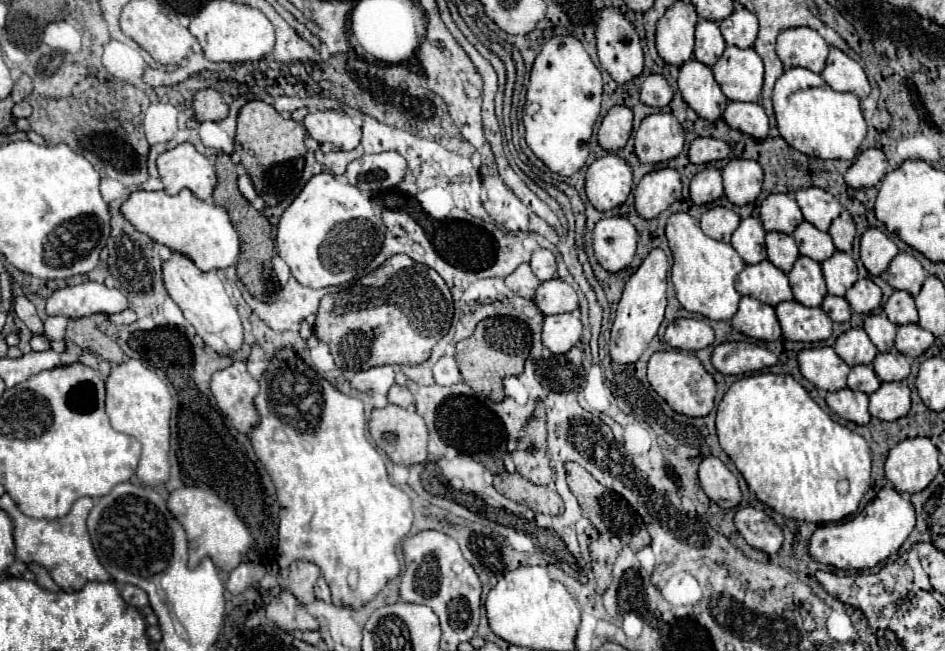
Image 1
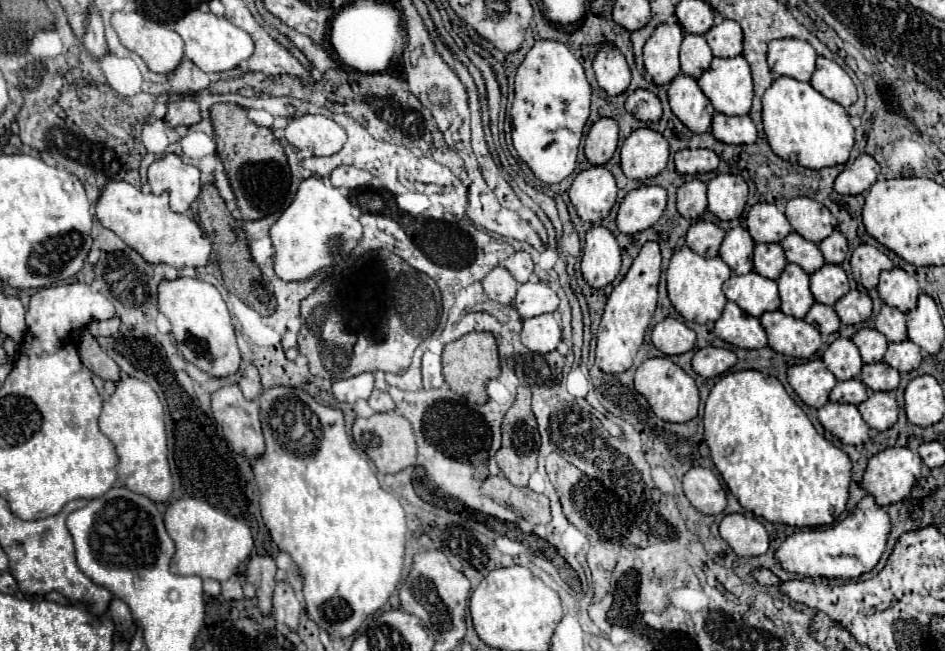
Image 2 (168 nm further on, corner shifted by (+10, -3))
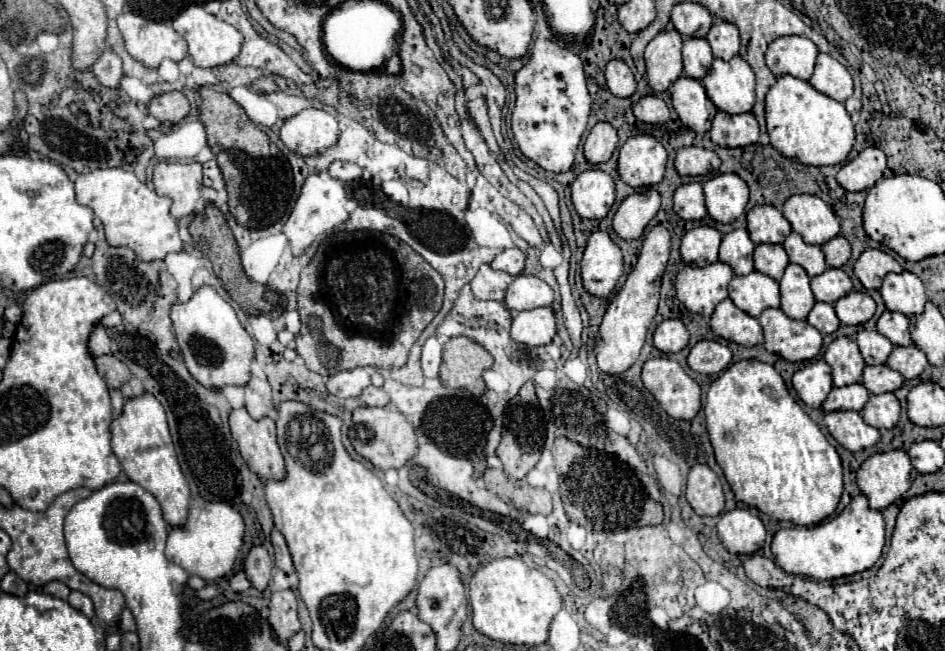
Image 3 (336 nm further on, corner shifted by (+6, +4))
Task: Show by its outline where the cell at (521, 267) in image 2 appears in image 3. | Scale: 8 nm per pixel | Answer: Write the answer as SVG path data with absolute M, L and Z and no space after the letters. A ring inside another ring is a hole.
M519 248L503 250L501 254L495 256L495 260L491 262L491 268L497 268L511 276L519 276L525 270L525 254Z

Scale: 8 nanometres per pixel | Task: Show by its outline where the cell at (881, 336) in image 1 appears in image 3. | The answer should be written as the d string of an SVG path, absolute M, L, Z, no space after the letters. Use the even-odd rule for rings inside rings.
M859 330L855 336L865 364L885 364L893 344L877 330Z

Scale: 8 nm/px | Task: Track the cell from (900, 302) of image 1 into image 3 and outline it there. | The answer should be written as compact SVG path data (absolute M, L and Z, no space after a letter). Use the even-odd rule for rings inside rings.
M885 310L881 314L881 318L877 320L877 330L887 336L891 340L893 346L901 346L901 344L911 344L911 336L909 336L909 318L901 312L891 312Z

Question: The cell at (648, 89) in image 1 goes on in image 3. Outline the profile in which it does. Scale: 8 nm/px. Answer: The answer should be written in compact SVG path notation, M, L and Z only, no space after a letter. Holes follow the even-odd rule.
M655 94L641 96L633 104L633 112L635 112L637 120L647 122L647 124L665 124L669 120L667 104L659 96L655 96Z

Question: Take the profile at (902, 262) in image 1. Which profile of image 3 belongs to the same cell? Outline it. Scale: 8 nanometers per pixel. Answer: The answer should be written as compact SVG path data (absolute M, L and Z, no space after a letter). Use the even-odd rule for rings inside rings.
M889 272L883 278L881 296L885 300L885 306L893 312L901 314L921 314L927 302L925 286L913 272Z

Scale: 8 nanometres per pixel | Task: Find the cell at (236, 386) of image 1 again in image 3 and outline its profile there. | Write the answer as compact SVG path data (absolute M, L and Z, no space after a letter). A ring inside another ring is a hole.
M247 408L231 410L229 414L231 436L239 446L239 452L251 472L259 474L259 478L283 478L285 462L277 446L275 438L275 422L265 416L255 420L249 416Z

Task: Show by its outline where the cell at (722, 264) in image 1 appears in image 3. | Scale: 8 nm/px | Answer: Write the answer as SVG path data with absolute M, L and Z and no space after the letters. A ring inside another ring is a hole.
M713 262L703 268L685 264L677 274L677 298L687 310L709 318L719 302L727 298L727 284L733 278L733 268L725 262Z

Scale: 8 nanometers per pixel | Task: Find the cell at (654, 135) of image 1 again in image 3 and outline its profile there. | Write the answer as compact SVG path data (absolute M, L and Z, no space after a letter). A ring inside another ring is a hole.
M639 134L629 138L621 150L617 168L625 184L639 188L639 186L653 186L661 182L665 174L667 152L659 138L651 134Z

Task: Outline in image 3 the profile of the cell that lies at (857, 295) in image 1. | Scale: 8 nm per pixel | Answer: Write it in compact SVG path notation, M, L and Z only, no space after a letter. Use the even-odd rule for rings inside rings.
M851 292L835 302L835 312L843 324L865 324L875 314L875 300L867 292Z

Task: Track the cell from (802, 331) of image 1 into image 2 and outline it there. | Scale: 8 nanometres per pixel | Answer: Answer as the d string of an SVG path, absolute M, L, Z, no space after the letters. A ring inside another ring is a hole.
M781 311L763 313L761 325L767 333L769 347L795 359L809 359L823 343L819 331L813 325L803 319L789 317Z

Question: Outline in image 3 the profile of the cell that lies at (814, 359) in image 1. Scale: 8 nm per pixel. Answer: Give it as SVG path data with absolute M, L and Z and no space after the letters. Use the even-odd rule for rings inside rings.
M813 360L805 364L793 374L793 388L807 406L821 408L833 388L831 366L825 360Z

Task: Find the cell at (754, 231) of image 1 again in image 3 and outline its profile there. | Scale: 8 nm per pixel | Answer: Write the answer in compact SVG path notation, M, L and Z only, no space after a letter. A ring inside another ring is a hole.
M747 228L731 230L721 240L721 262L727 262L735 274L753 272L753 250L755 244L749 238Z

